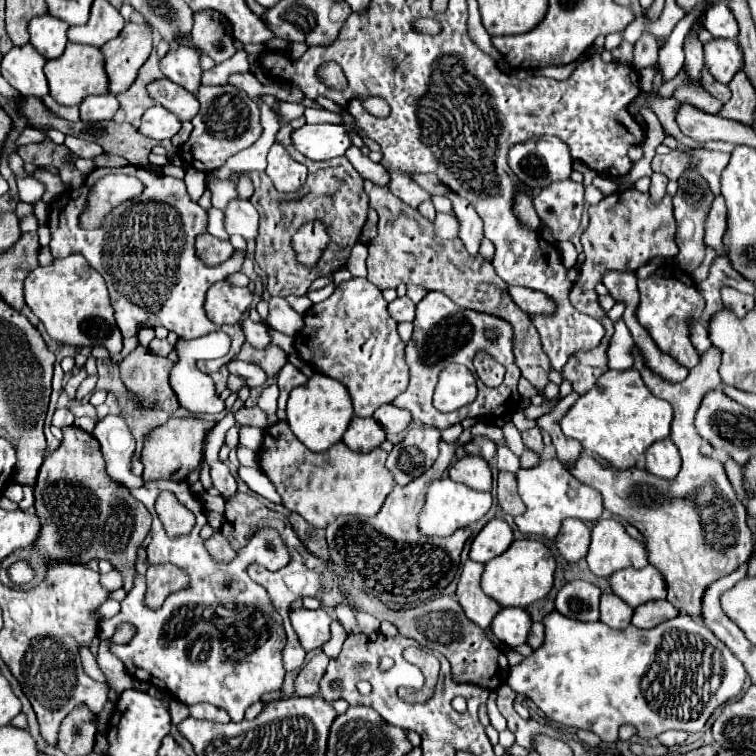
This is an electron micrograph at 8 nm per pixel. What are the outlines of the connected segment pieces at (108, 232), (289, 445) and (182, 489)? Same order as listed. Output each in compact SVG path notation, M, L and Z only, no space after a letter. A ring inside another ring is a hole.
M131 165L121 169L97 167L93 173L89 173L89 177L85 179L87 183L81 189L65 191L61 199L57 199L57 203L51 203L49 229L53 239L49 247L53 257L59 259L71 253L81 253L87 257L89 265L103 275L111 295L111 305L115 309L115 319L123 337L133 337L137 335L139 329L157 327L157 325L175 331L181 339L195 339L221 329L227 331L226 333L233 339L229 355L221 359L197 363L197 367L203 373L207 375L215 373L219 367L235 359L241 345L245 343L245 335L238 323L225 327L211 323L201 303L205 302L209 287L221 281L223 277L241 271L241 263L245 255L235 251L233 257L219 267L209 267L195 255L195 237L207 233L207 212L189 199L183 179L163 181L169 185L177 185L177 217L169 215L167 205L163 207L159 201L139 203L139 197L135 197L125 201L129 203L129 207L113 209L103 219L99 229L93 231L81 229L77 219L87 209L87 197L93 185L101 177L105 177L107 171L127 171L135 177L139 175L139 167L131 167Z
M285 421L265 427L259 451L259 467L275 485L281 503L313 527L327 527L337 515L377 515L395 485L391 471L385 467L385 459L387 451L381 447L371 453L353 453L343 441L325 453L313 453L293 435Z
M147 481L143 487L131 489L131 493L151 511L153 527L145 543L145 561L137 563L135 587L121 603L119 615L101 623L99 637L109 639L119 623L135 625L135 635L127 645L111 645L111 653L115 653L125 663L125 669L131 677L159 687L185 705L213 703L225 709L233 721L241 721L245 709L257 703L261 695L281 689L285 677L281 651L287 641L281 615L275 611L269 593L251 581L247 567L251 563L259 563L271 571L277 571L289 563L289 549L277 531L271 527L261 527L255 531L249 543L237 551L233 561L217 563L199 537L199 529L207 523L203 505L191 493L185 481ZM161 491L171 491L177 501L195 515L195 527L189 535L171 539L165 533L159 517L155 515L155 499ZM265 539L271 539L271 543L279 549L269 551L265 547ZM153 563L173 563L185 569L191 577L191 587L173 593L159 609L145 605L145 571ZM195 639L203 639L203 647L197 647L197 643L193 643Z

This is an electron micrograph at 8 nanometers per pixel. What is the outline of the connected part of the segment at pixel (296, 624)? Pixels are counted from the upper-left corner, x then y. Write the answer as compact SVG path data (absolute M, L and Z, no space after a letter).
M327 609L291 611L293 629L297 631L305 651L321 649L331 639L331 631L329 631L331 621L333 621L333 617L327 613Z

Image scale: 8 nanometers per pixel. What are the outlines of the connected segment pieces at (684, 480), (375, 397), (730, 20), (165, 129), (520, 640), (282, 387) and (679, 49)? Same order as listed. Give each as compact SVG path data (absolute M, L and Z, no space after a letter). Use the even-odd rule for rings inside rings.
M633 347L633 369L641 373L641 379L653 395L665 399L673 407L671 439L683 459L683 467L677 479L661 479L637 467L625 471L603 467L585 451L581 451L573 469L569 469L575 479L601 493L605 509L609 509L613 515L621 515L627 523L639 529L639 533L645 537L649 563L655 565L665 577L667 601L673 603L681 613L687 613L695 619L701 619L701 599L705 589L713 581L733 573L737 567L747 563L755 549L755 541L745 521L745 507L737 501L735 491L725 475L723 463L699 453L703 439L693 427L693 415L697 413L695 409L701 405L703 395L721 385L719 365L721 351L711 347L701 355L701 363L691 369L685 381L669 383L653 373L645 365L641 351Z
M367 279L343 281L335 293L313 305L303 315L303 329L295 337L297 355L323 373L341 381L353 399L355 415L371 417L377 407L391 403L409 385L405 341L397 333L397 321L387 311L381 291Z
M725 1L713 3L705 15L703 15L703 27L713 35L713 37L723 37L723 39L735 39L737 37L737 19L729 11Z
M153 105L149 111L145 111L139 125L139 131L143 135L157 141L171 139L179 129L181 129L181 121L161 105Z
M503 607L495 615L495 619L491 623L491 631L507 647L517 647L517 645L523 645L527 641L531 623L533 621L531 621L531 615L527 609Z
M287 363L287 365L281 369L281 373L279 373L279 377L277 377L277 385L279 385L279 391L281 391L281 395L279 395L279 409L285 409L289 391L291 391L293 387L297 387L297 385L303 385L305 381L307 381L307 377L305 377L295 365Z
M695 7L695 11L691 15L685 15L673 29L673 33L667 37L667 43L665 47L659 51L659 73L661 73L661 79L663 83L671 81L679 69L683 67L683 41L685 41L685 35L689 33L691 29L691 23L695 21L693 15L701 15L701 7Z

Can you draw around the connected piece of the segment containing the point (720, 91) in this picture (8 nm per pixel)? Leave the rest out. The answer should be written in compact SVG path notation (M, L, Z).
M703 67L703 77L701 77L701 83L703 83L703 87L713 95L713 97L717 97L721 103L725 103L725 101L729 101L729 95L731 95L731 91L729 91L729 87L727 85L723 85L723 83L719 83L705 67Z

